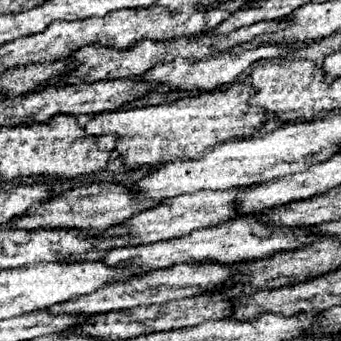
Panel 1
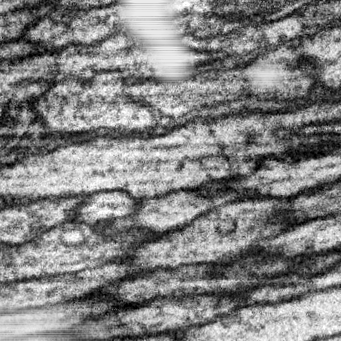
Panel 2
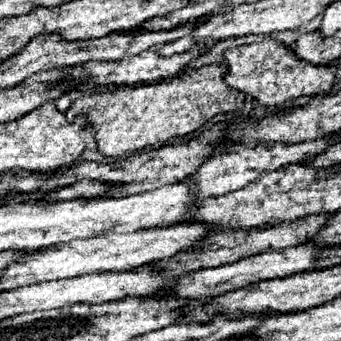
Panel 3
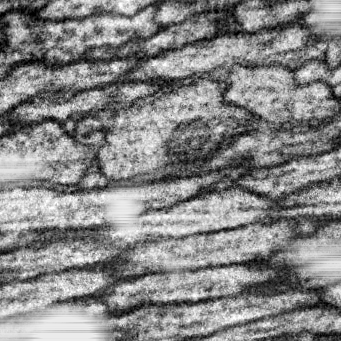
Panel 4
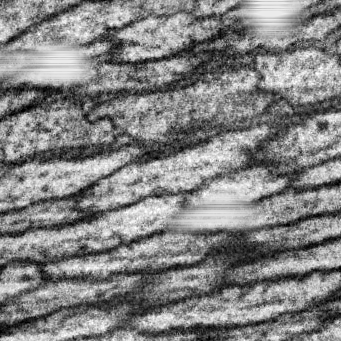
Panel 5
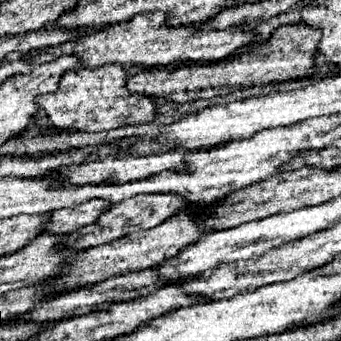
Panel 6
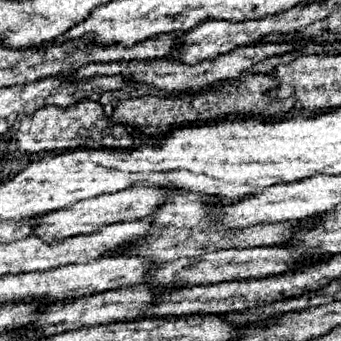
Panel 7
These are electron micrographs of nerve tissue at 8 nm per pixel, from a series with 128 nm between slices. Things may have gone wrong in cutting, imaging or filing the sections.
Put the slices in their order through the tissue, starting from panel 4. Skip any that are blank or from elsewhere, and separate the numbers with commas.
4, 3, 1, 5, 7, 2, 6

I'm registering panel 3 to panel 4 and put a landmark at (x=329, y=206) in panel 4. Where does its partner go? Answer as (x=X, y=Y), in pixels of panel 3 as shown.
(x=319, y=190)

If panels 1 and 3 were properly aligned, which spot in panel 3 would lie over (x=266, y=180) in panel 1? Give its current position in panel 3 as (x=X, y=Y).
(x=252, y=156)

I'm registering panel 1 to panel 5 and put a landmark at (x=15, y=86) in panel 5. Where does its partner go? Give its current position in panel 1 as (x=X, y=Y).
(x=19, y=94)

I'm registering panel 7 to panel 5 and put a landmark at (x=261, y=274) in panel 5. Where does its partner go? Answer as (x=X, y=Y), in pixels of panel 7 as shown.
(x=266, y=289)

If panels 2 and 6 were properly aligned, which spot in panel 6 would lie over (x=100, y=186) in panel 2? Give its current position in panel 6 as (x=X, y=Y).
(x=100, y=184)

